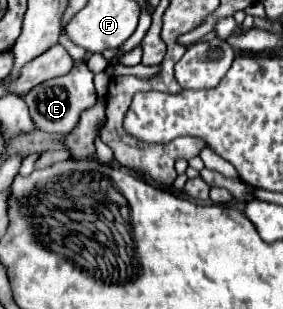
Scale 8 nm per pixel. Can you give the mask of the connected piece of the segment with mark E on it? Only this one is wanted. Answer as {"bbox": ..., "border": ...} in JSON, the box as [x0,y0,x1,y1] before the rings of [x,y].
{"bbox":[24,62,96,134],"border":[[[80,62],[68,74],[46,80],[28,94],[24,94],[24,102],[30,108],[30,116],[36,124],[36,130],[50,134],[66,134],[68,130],[72,130],[80,118],[80,112],[86,110],[88,106],[94,106],[96,102],[96,90],[92,78],[94,74],[88,70],[88,66]]]}

